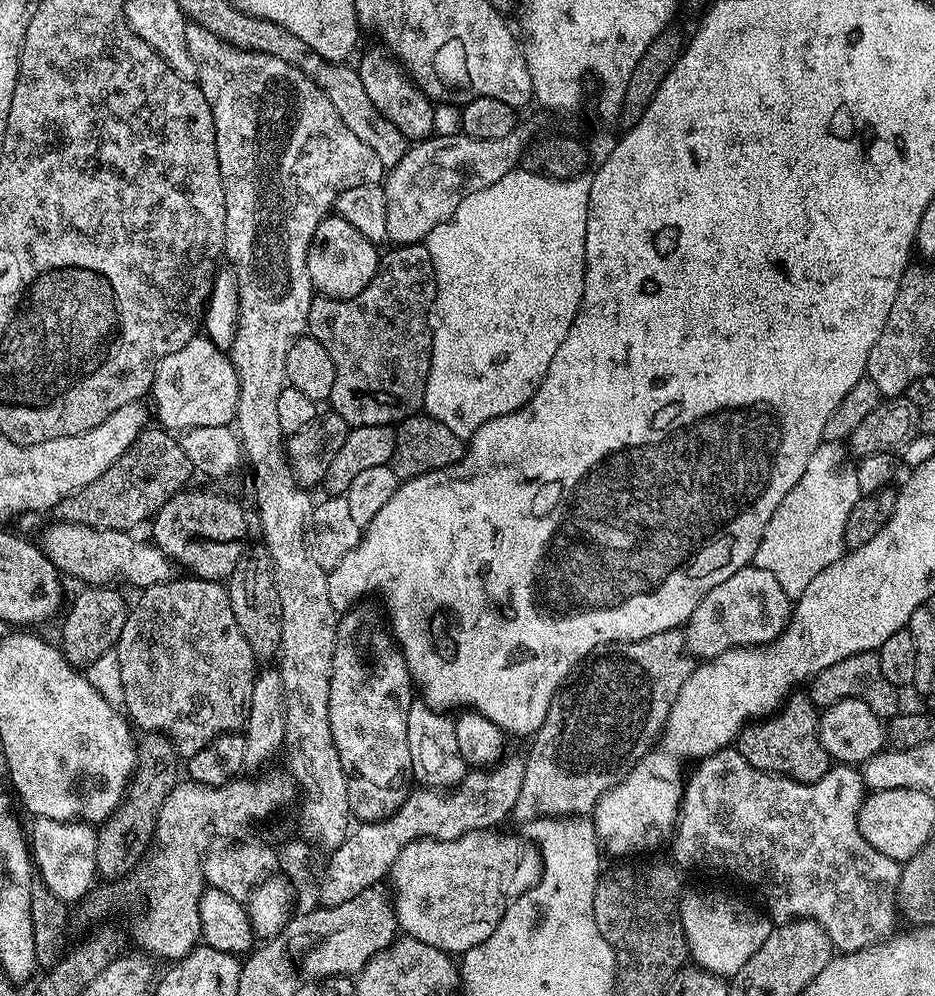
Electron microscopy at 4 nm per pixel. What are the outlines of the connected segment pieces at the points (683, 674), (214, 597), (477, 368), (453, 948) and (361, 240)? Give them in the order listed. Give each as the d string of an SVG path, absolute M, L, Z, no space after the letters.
M671 628L662 634L650 634L650 638L642 638L641 640L630 640L618 644L602 644L594 649L588 657L576 665L576 669L560 685L560 689L557 690L550 702L550 710L546 710L546 718L542 722L542 726L531 737L532 749L529 750L528 756L526 755L524 760L524 781L522 782L522 790L518 794L518 802L512 811L511 819L513 821L529 820L529 822L532 822L537 818L572 818L577 814L591 813L595 809L596 803L602 798L602 794L609 792L628 772L632 771L636 764L644 756L647 756L659 741L664 730L664 724L668 721L670 710L678 698L678 690L682 690L686 678L690 678L693 667L693 657L688 654L688 648L684 645L684 633L679 628Z
M173 578L171 580L163 580L161 584L155 584L143 589L139 593L140 601L137 604L133 603L129 607L126 626L122 626L122 634L118 638L114 649L122 670L124 704L126 709L128 708L129 713L127 712L127 715L130 717L131 723L139 731L141 728L141 733L159 734L168 737L172 742L172 747L184 758L198 754L198 750L202 750L202 746L206 746L214 738L224 736L228 732L240 732L243 729L245 722L248 721L250 694L254 690L254 678L258 671L258 657L253 652L250 642L246 642L246 634L242 634L242 630L238 626L238 618L234 618L234 610L230 610L227 587L219 580L187 579L179 580L179 578Z
M517 170L506 174L506 178L498 178L494 186L486 186L486 190L478 190L466 198L454 210L446 222L434 226L426 241L430 250L430 258L434 262L436 275L436 303L432 305L430 323L432 326L432 365L426 382L423 411L434 417L442 426L454 430L458 438L467 441L486 422L499 416L510 414L530 398L542 386L548 376L550 362L554 362L554 354L558 354L558 346L570 334L570 326L578 314L578 306L584 293L584 267L586 266L586 218L588 217L588 199L590 198L591 175L575 176L569 180L552 180L548 176L539 176L537 172Z
M481 830L478 832L467 832L453 840L415 840L402 850L402 854L398 854L398 858L394 862L390 873L390 881L392 880L393 884L391 884L391 894L396 906L396 922L399 931L403 935L410 938L418 938L418 942L426 942L426 946L438 946L438 950L449 954L463 954L470 951L474 946L486 942L486 938L490 938L490 934L494 934L502 914L506 914L513 897L521 896L526 889L534 887L539 882L540 869L542 867L539 847L531 839L528 839L529 841L520 841L516 836L499 836L498 833L499 831L496 830Z
M329 214L314 230L314 238L308 251L308 269L312 287L321 296L333 296L339 300L348 300L358 295L376 277L376 268L380 265L381 253L377 245L366 238L341 216Z

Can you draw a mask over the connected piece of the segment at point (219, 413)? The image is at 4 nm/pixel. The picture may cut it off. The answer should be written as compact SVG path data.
M197 334L190 342L186 342L186 346L182 346L182 350L170 354L156 367L150 401L156 407L159 427L173 434L184 434L194 427L231 425L236 419L239 393L240 383L231 355L221 350L216 341L209 340L207 335Z

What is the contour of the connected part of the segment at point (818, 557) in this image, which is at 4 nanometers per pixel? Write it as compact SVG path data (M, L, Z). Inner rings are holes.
M824 440L817 446L814 454L810 454L810 462L806 462L802 478L782 498L774 517L767 523L766 533L755 552L753 565L774 574L791 600L799 599L814 578L826 566L840 560L846 551L846 522L862 498L856 464L848 461L848 456L849 449L834 440Z

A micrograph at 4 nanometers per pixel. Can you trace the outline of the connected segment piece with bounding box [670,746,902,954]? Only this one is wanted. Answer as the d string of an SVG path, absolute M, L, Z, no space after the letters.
M729 746L704 757L693 768L696 769L686 776L676 835L670 841L671 859L681 869L705 864L716 872L737 876L764 895L763 907L777 925L792 920L816 920L827 930L833 949L840 954L881 944L897 931L902 864L886 858L886 854L874 850L862 838L860 809L866 789L859 767L837 763L818 782L807 784L758 770L735 747Z

